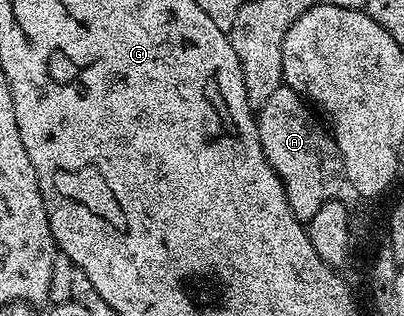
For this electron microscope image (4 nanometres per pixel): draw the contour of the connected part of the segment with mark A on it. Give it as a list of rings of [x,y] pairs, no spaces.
[[[286,85],[273,89],[269,101],[257,111],[261,149],[282,181],[293,213],[304,221],[310,221],[325,201],[340,194],[339,182],[342,184],[345,179],[343,158],[335,136],[324,124],[323,127],[319,124],[318,118],[308,100]]]

